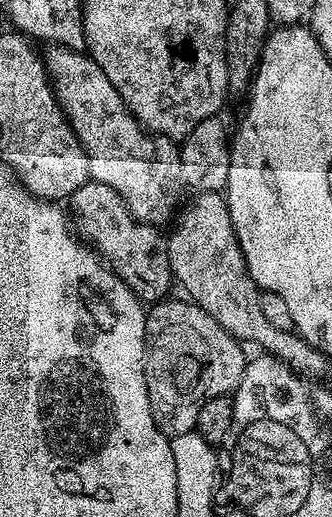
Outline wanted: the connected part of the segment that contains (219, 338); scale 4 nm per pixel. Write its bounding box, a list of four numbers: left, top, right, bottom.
[146,300,248,438]

